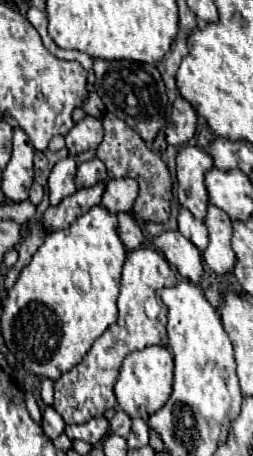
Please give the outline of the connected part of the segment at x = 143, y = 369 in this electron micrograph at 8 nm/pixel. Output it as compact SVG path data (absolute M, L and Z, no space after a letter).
M148 346L144 350L132 352L132 356L124 360L114 386L118 406L132 418L152 416L166 404L172 392L172 376L174 376L174 360L172 352L166 346Z

